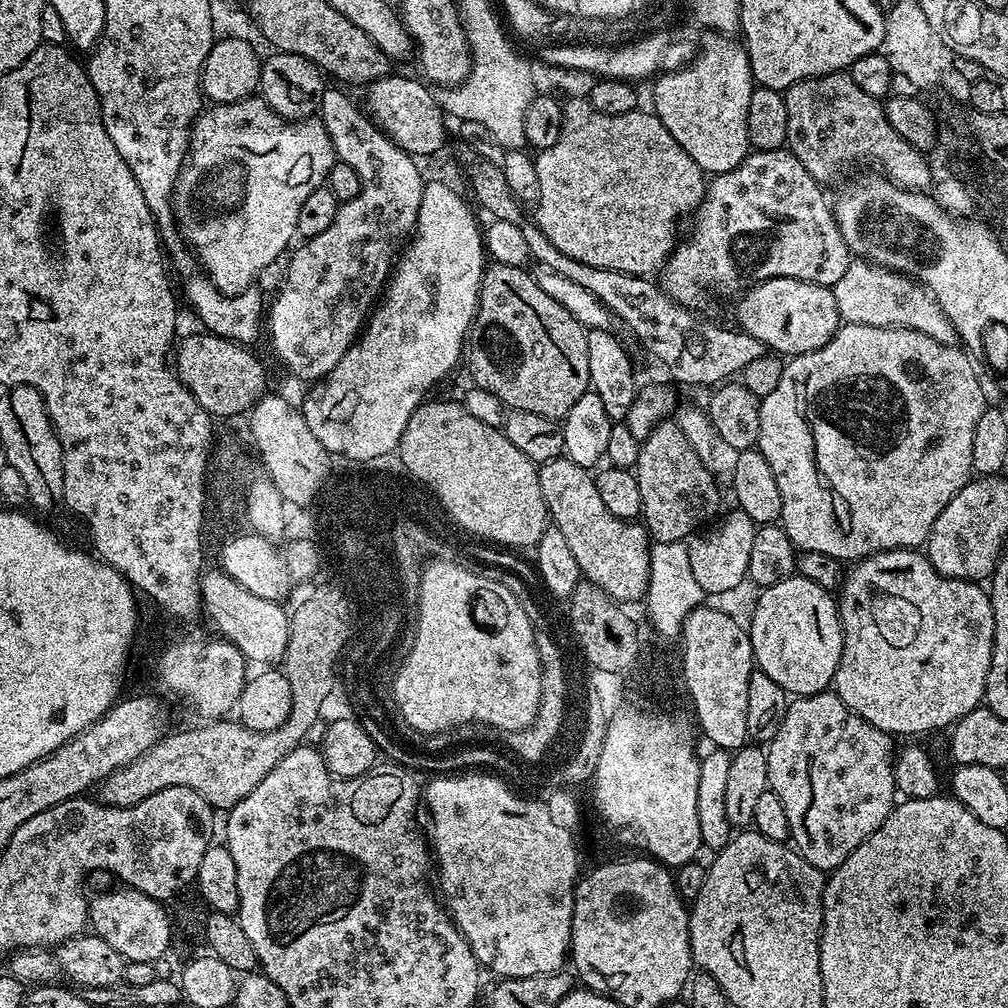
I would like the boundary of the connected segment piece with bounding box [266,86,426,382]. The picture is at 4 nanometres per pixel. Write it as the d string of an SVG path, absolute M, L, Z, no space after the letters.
M332 86L325 87L322 94L322 102L320 103L320 111L318 118L326 126L326 134L330 134L330 142L336 151L336 158L339 163L346 166L354 166L354 174L358 174L360 179L360 193L358 198L350 198L343 201L337 207L334 214L334 222L330 222L330 226L318 234L314 238L304 240L301 248L296 253L293 251L287 257L288 260L288 277L284 280L284 285L280 288L280 293L272 300L272 309L266 312L266 336L272 339L272 348L276 351L276 356L297 376L300 380L308 380L307 382L315 382L323 380L325 376L329 376L334 370L334 366L338 366L338 362L342 362L342 354L346 354L346 350L350 350L350 346L355 344L356 337L360 335L374 305L381 299L382 293L390 279L390 273L393 271L394 265L401 255L402 249L405 247L406 241L416 231L416 219L418 218L419 206L422 203L422 194L426 183L425 177L420 177L420 168L415 159L409 156L407 152L403 152L397 144L393 143L388 136L380 131L379 127L363 111L362 113L356 109L356 104L344 92Z

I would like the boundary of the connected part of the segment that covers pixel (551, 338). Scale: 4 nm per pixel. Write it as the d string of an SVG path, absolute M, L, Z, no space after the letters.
M489 263L484 270L484 277L480 283L480 300L476 304L476 316L472 319L472 327L469 328L466 337L466 364L468 360L468 372L472 375L471 383L482 390L490 390L501 400L508 410L526 410L530 414L542 414L546 418L557 422L563 421L566 414L570 414L570 406L582 398L584 392L589 391L590 385L590 361L586 354L586 338L588 332L585 327L571 316L570 312L559 305L554 298L546 294L538 282L535 281L533 273L525 270L523 267L514 265L502 265L499 263Z

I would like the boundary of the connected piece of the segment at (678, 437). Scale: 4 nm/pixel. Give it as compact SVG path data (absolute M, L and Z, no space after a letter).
M669 418L656 426L639 445L634 475L642 493L642 523L655 543L687 541L709 523L720 504L717 477L707 463L694 452L690 441Z

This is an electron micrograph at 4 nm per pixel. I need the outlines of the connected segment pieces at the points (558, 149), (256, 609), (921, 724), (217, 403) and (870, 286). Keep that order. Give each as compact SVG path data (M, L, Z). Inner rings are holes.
M565 99L563 105L558 142L534 160L540 191L534 201L535 227L559 252L586 266L635 276L659 273L678 243L676 220L691 217L704 200L706 173L674 142L670 130L651 111L602 114L588 99Z
M221 570L205 571L200 577L200 599L202 612L212 619L219 635L244 655L245 661L284 660L288 645L289 613L285 605L268 601L266 598L250 593L246 588Z
M895 548L889 552L879 552L873 556L866 557L865 560L855 561L845 571L844 579L838 589L838 607L840 609L840 625L844 631L844 645L842 646L842 658L840 659L840 665L836 671L836 678L834 681L834 691L840 696L842 702L845 706L850 709L854 714L860 715L862 719L865 719L868 724L874 725L878 730L887 732L889 736L893 738L899 738L899 736L912 736L908 738L916 738L919 732L932 732L935 728L947 729L949 726L956 723L966 714L970 714L970 710L981 707L982 701L984 699L984 691L986 690L986 680L988 678L988 671L990 670L990 662L992 661L992 643L994 642L994 610L992 609L992 601L990 599L989 593L984 592L979 583L970 580L955 580L949 576L942 576L940 573L934 570L934 566L928 561L927 555L923 551L914 548Z
M198 332L177 343L172 362L180 383L214 418L245 415L267 393L266 370L250 352L233 340L212 333Z
M854 260L832 289L843 323L914 329L933 337L936 342L950 346L959 339L955 326L941 311L935 297L923 285L899 272L869 261Z

